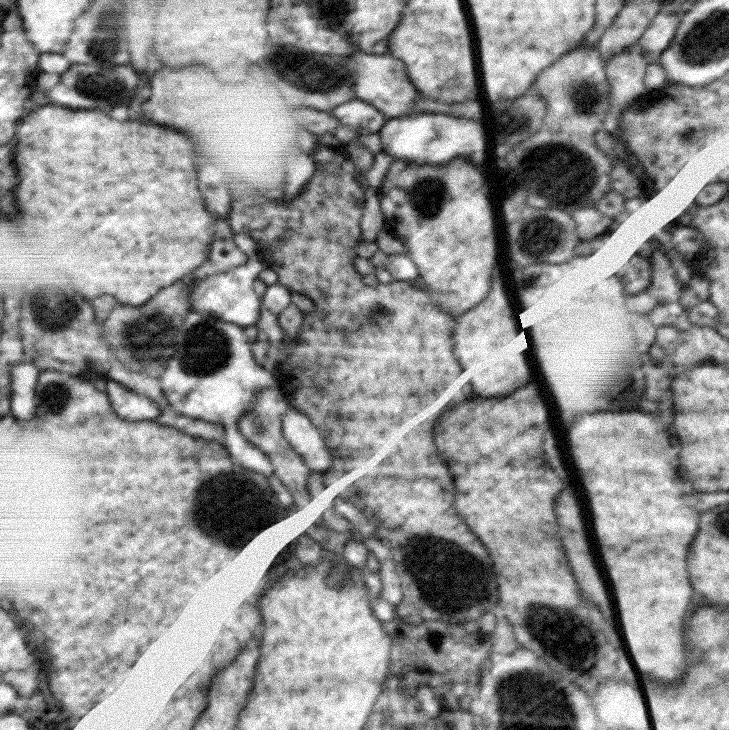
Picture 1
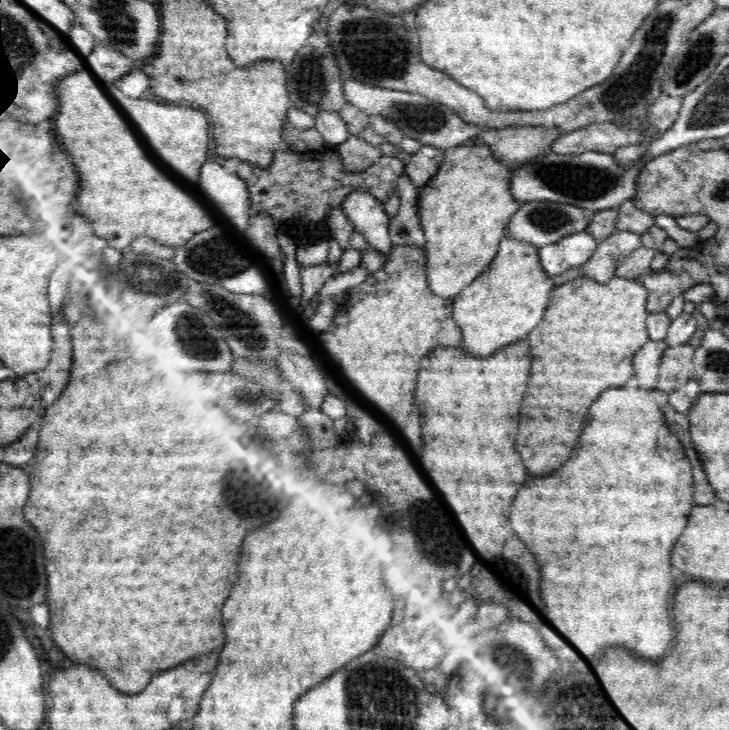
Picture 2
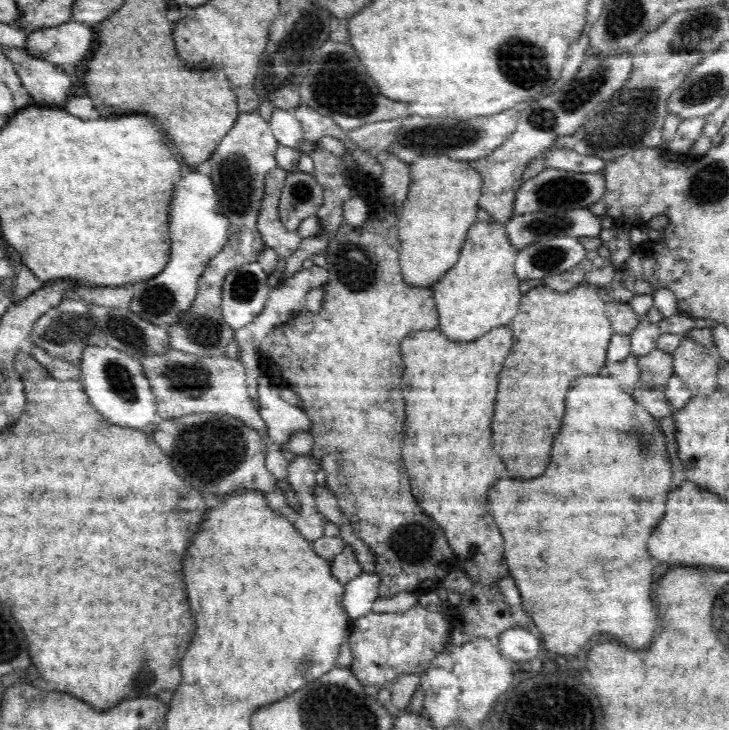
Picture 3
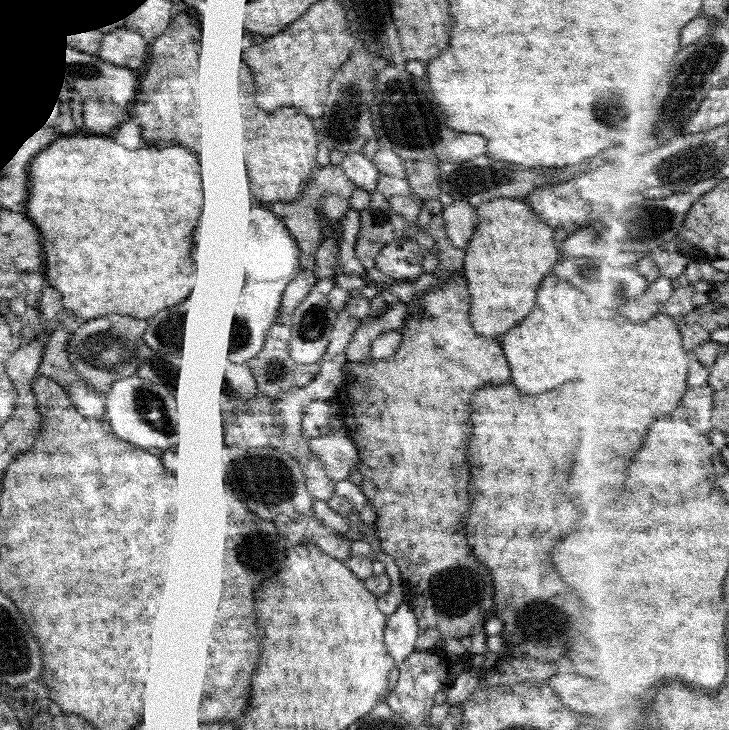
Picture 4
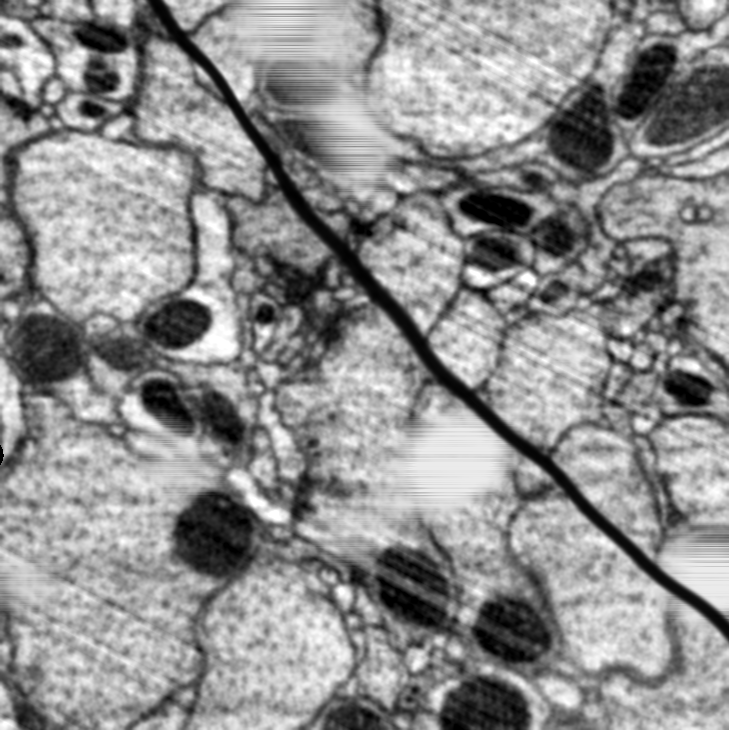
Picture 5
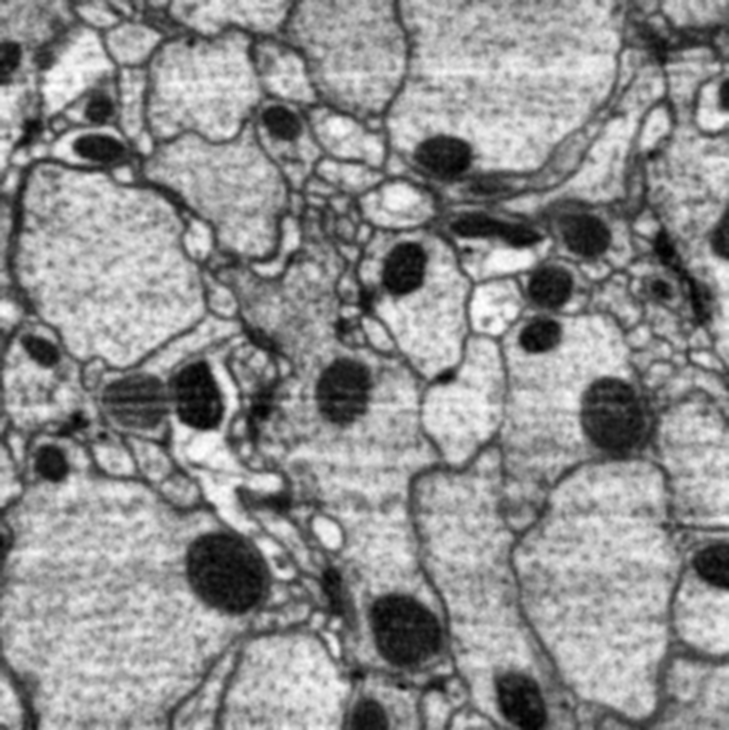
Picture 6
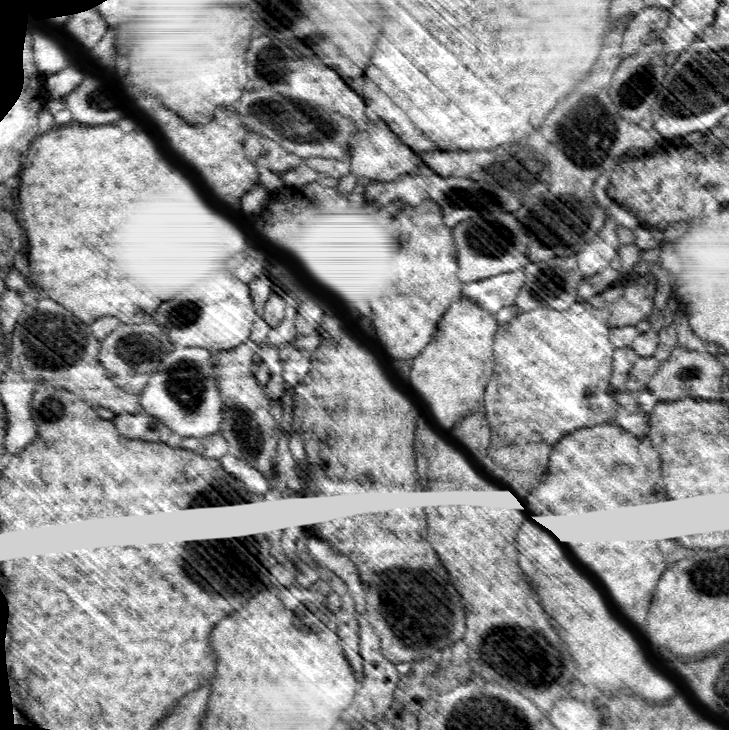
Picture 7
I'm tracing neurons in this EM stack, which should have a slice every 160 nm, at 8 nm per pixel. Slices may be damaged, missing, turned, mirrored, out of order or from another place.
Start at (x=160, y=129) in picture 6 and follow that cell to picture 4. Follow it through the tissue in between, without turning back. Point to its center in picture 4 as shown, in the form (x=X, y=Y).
(x=295, y=69)

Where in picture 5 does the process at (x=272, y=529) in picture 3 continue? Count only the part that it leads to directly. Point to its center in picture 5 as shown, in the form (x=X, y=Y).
(x=276, y=650)

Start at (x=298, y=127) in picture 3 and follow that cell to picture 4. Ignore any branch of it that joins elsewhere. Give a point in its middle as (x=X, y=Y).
(x=363, y=171)

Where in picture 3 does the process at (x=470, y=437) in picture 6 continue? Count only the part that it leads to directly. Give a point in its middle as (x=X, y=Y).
(x=483, y=292)

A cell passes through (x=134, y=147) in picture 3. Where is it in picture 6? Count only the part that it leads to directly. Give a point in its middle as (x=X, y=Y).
(x=104, y=262)

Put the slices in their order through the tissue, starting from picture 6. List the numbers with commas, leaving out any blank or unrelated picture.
6, 1, 7, 5, 2, 4, 3

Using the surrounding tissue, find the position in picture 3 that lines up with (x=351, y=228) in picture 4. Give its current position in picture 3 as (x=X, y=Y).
(x=280, y=200)

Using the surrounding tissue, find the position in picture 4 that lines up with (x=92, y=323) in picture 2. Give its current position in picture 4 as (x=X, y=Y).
(x=46, y=395)

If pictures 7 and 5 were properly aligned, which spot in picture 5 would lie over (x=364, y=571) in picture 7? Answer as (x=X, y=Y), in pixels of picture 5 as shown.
(x=363, y=564)

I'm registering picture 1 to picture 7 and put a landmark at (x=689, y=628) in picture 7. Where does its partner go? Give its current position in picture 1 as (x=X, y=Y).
(x=726, y=564)

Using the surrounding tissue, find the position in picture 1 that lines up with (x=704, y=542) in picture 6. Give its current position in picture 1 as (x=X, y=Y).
(x=723, y=510)

